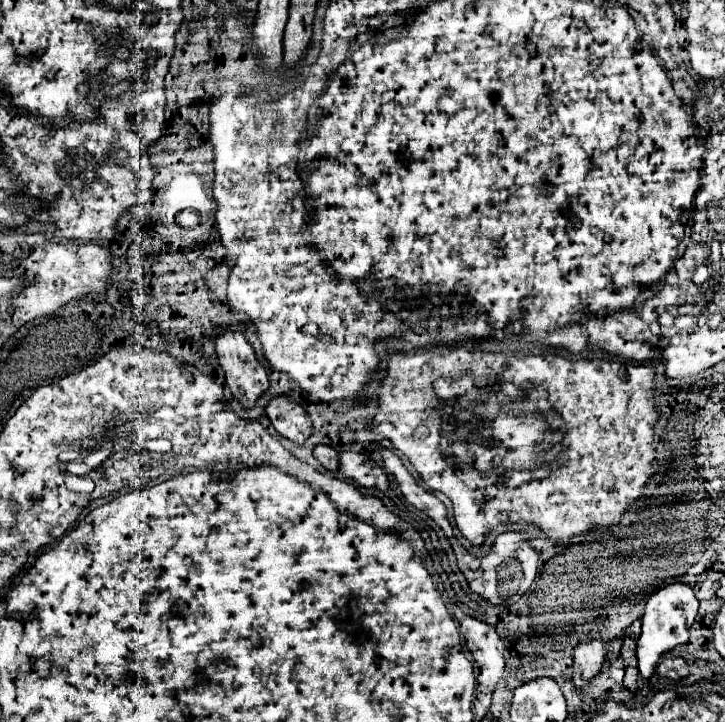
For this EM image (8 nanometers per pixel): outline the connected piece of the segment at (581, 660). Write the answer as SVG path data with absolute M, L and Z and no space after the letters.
M594 639L592 643L580 643L580 647L574 649L574 687L584 689L602 669L606 661L606 647L600 643L600 639Z

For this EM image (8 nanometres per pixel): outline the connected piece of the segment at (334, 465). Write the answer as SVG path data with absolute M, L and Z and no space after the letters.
M318 445L314 449L314 457L320 461L320 465L328 471L336 471L340 467L340 461L338 461L338 451L332 449L332 447L326 447L326 445Z

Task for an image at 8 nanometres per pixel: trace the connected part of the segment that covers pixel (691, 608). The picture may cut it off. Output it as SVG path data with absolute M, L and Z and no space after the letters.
M674 583L664 589L658 589L646 599L646 611L642 617L642 635L636 641L636 657L642 681L648 681L654 675L656 665L660 663L664 653L688 641L688 631L694 623L696 611L698 611L698 599L694 597L694 591L684 583Z

